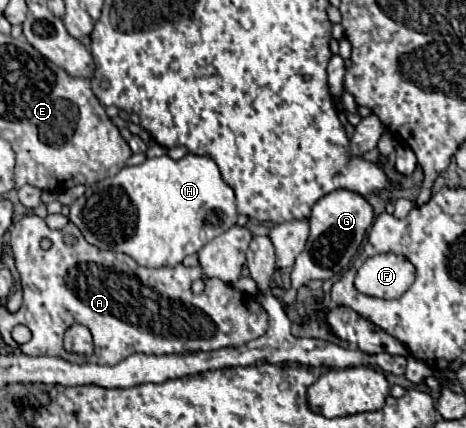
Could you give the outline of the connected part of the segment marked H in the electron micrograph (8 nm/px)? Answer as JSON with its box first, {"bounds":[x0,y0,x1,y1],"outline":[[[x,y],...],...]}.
{"bounds":[69,153,237,267],"outline":[[[187,153],[179,161],[171,159],[169,155],[161,155],[147,159],[145,163],[135,167],[123,167],[117,175],[107,177],[93,187],[87,187],[85,195],[71,205],[69,221],[73,221],[83,237],[99,249],[127,253],[143,267],[165,267],[179,265],[187,255],[201,251],[201,247],[209,243],[209,239],[233,227],[237,223],[237,209],[235,193],[223,181],[217,163],[209,157]]]}

